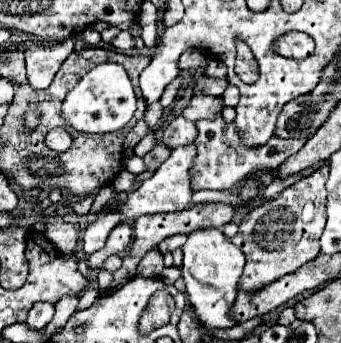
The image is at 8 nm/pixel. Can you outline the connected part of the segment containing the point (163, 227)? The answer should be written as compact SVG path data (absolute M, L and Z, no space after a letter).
M201 204L201 206L191 206L187 210L181 210L181 212L171 212L171 214L153 214L153 216L139 216L135 220L135 240L133 240L133 246L127 254L127 258L123 258L123 266L113 274L113 284L111 288L119 288L123 286L125 280L133 278L137 272L137 264L139 260L143 258L145 252L149 252L151 248L155 248L161 240L165 240L167 236L173 236L173 234L189 234L193 230L199 230L199 228L221 228L225 226L227 222L233 220L233 208L227 206L227 204Z

